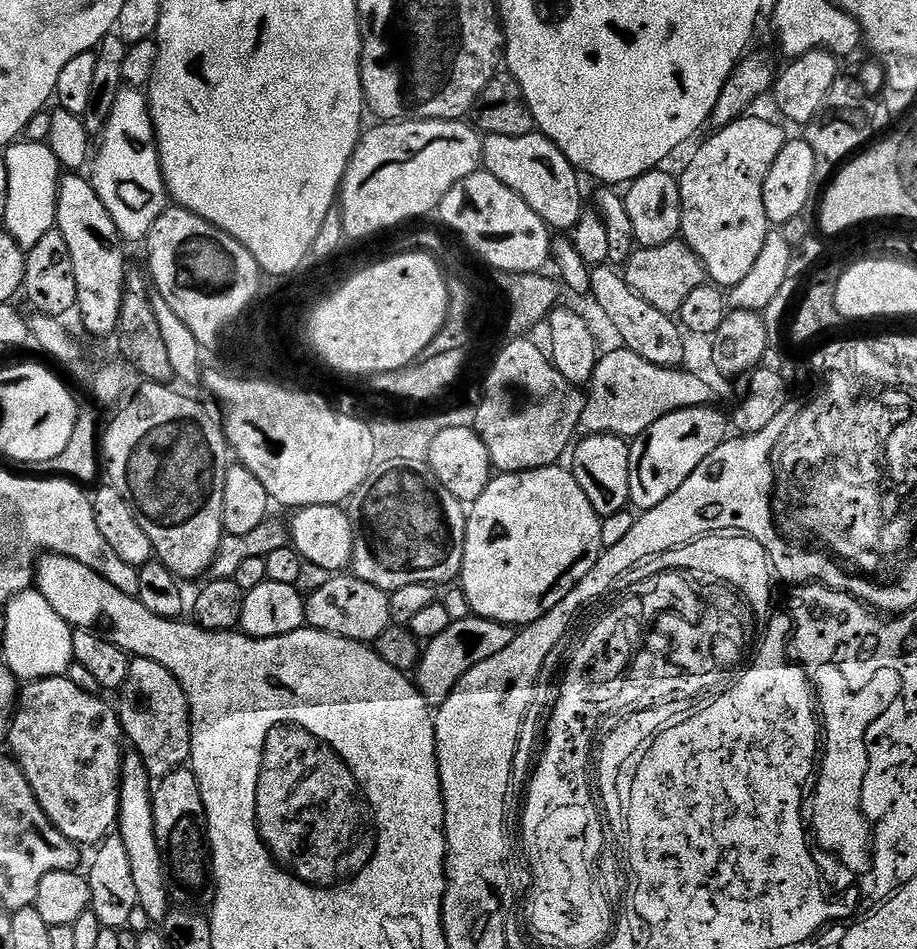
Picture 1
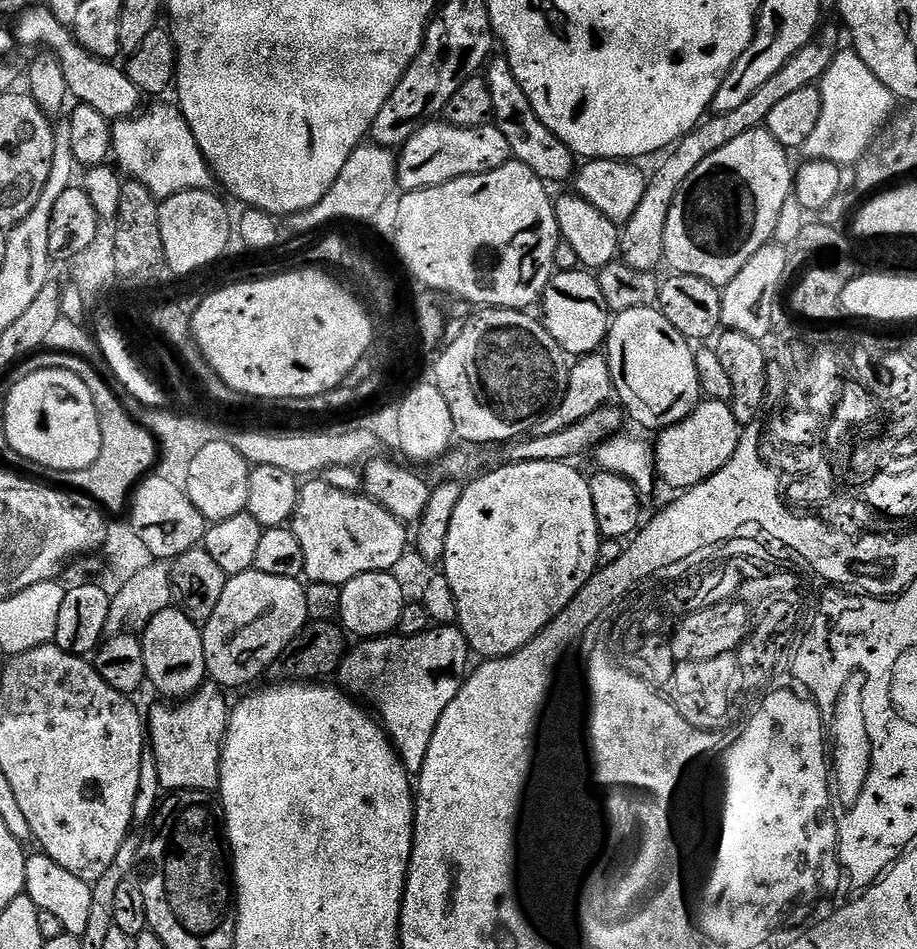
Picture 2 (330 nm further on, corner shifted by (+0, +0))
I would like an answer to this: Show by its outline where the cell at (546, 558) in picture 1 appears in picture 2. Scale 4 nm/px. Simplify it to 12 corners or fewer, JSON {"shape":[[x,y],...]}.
{"shape":[[543,460],[465,487],[442,575],[480,658],[596,573],[589,477]]}

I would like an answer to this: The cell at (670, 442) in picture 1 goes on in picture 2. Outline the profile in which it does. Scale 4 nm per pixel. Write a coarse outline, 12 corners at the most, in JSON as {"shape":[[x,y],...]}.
{"shape":[[701,399],[654,443],[656,475],[675,490],[710,478],[742,426],[731,403]]}

